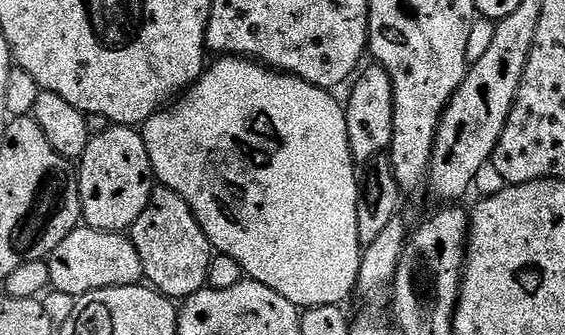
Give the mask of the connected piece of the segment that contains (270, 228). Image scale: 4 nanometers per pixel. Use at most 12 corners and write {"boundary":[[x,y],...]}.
{"boundary":[[221,56],[140,127],[214,251],[298,308],[356,291],[326,87]]}

